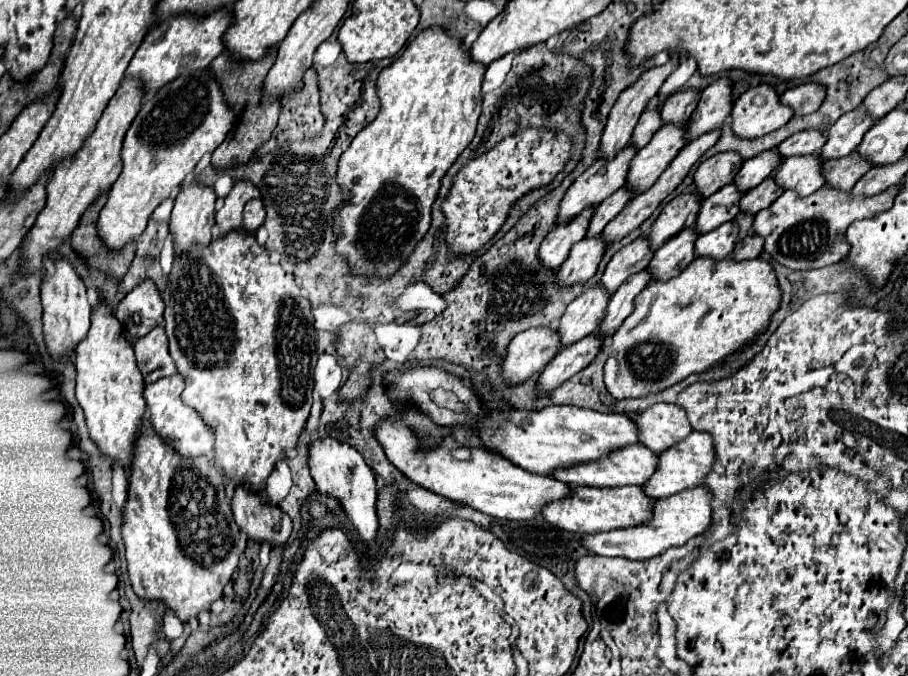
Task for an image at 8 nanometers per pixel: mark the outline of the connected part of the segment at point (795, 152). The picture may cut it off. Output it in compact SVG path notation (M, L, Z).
M802 131L800 135L788 137L784 143L776 147L782 159L798 157L798 155L812 155L820 151L820 143L824 143L824 135L820 131Z

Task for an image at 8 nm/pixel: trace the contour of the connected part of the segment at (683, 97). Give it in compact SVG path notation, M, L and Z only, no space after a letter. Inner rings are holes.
M682 91L682 93L674 93L672 97L666 99L662 111L660 111L660 117L662 117L662 123L668 125L684 125L692 111L696 109L696 103L700 99L700 93L698 91Z

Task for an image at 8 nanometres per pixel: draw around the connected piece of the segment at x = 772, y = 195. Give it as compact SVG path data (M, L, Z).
M764 179L758 187L754 187L752 191L748 191L748 193L740 199L740 209L742 209L744 213L748 211L750 215L756 215L760 209L772 205L772 203L776 201L776 197L782 195L782 193L784 193L784 189L778 187L778 185L774 183L774 179Z

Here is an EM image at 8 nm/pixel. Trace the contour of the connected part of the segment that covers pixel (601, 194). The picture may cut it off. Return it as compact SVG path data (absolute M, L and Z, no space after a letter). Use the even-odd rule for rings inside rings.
M632 147L622 149L612 161L594 161L566 191L560 201L560 213L556 217L556 225L566 225L576 219L584 209L598 207L604 199L608 199L614 191L618 191L624 183L624 175L628 171L630 159L636 155Z

